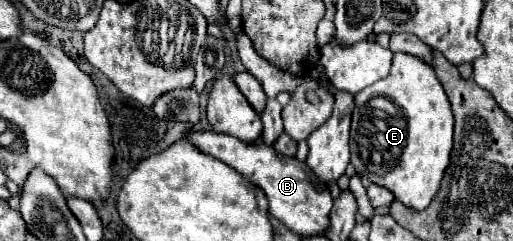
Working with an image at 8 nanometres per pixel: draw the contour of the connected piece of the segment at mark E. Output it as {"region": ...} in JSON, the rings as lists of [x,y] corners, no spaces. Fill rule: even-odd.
{"region":[[[394,53],[390,75],[380,79],[378,83],[370,85],[356,93],[356,107],[352,113],[352,129],[350,129],[350,153],[356,173],[368,177],[372,183],[382,185],[394,193],[398,201],[412,209],[426,209],[436,195],[442,175],[450,161],[452,151],[452,129],[454,129],[454,115],[448,105],[448,97],[444,87],[440,85],[432,65],[424,63],[424,59],[412,57],[408,53]],[[386,97],[398,107],[398,115],[388,115],[384,109],[372,107],[372,99]]]}

